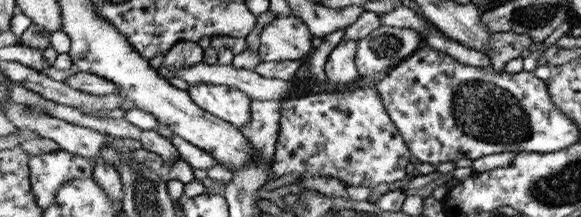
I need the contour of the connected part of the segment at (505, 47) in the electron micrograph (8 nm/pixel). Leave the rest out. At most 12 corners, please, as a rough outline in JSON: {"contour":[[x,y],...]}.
{"contour":[[492,33],[491,66],[503,72],[508,60],[535,47],[532,36]]}

